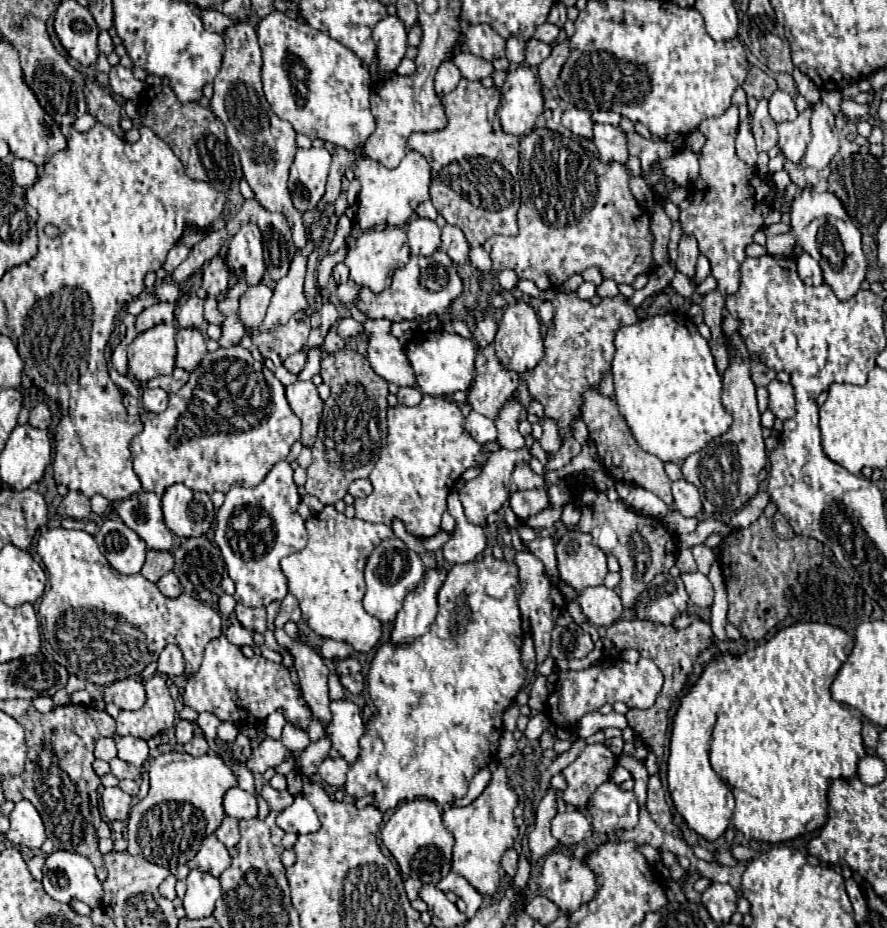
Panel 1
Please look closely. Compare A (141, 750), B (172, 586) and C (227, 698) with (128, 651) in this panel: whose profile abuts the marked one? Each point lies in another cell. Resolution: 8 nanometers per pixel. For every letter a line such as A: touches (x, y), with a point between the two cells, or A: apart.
A: apart
B: touches (167, 595)
C: touches (203, 655)

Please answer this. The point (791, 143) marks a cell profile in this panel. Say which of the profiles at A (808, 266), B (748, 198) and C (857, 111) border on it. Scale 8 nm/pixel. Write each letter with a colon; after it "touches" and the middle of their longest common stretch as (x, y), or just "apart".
A: apart
B: apart
C: apart

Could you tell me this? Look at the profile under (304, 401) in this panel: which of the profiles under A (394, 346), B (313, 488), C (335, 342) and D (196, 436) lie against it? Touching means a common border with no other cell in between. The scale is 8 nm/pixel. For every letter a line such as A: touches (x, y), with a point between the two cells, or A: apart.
A: apart
B: touches (318, 424)
C: apart
D: touches (293, 412)

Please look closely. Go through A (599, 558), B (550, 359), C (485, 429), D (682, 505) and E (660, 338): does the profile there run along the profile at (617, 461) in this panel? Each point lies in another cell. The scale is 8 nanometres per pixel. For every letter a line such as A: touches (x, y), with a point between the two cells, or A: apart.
A: apart
B: touches (582, 399)
C: apart
D: touches (671, 492)
E: touches (632, 434)

